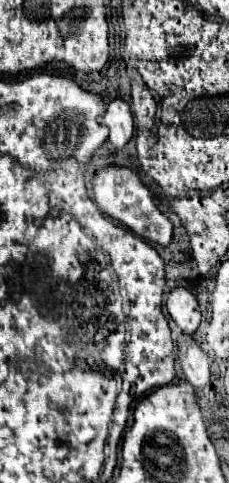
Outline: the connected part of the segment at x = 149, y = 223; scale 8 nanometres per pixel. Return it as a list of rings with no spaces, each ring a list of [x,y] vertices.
[[[107,165],[99,171],[95,171],[90,184],[91,189],[93,187],[95,203],[105,215],[123,223],[125,227],[129,227],[141,239],[147,239],[147,241],[153,241],[153,243],[159,243],[159,245],[171,243],[171,237],[173,237],[171,221],[157,209],[149,189],[139,181],[139,177],[131,169],[119,167],[119,165]]]

